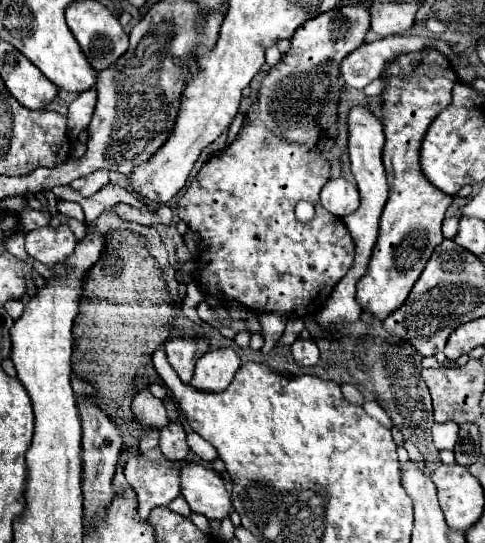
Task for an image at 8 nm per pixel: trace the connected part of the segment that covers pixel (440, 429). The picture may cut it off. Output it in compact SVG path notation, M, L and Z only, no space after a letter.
M435 422L433 424L433 444L439 448L439 450L453 450L455 442L457 442L457 432L459 432L459 426L455 422Z

